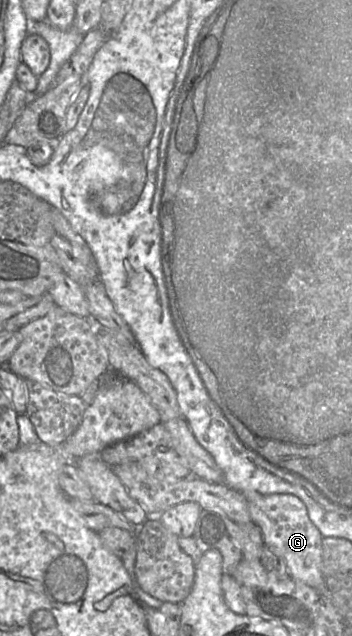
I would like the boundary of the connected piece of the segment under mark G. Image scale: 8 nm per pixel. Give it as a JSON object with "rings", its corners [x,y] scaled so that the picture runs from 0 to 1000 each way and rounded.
{"rings":[[[693,772],[688,777],[705,791],[719,821],[744,836],[750,857],[810,881],[821,906],[929,939],[915,903],[918,843],[881,818],[866,792],[827,777],[744,778],[724,772]]]}

